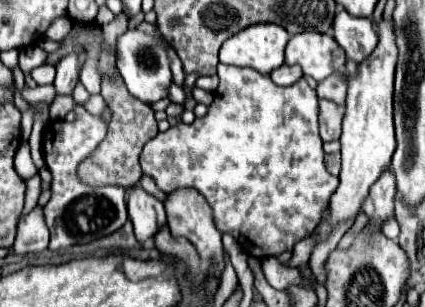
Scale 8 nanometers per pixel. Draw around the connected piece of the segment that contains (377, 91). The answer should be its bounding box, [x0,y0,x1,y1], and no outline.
[318,19,398,241]

